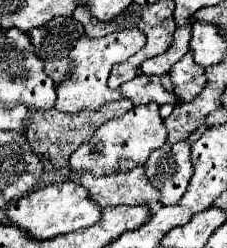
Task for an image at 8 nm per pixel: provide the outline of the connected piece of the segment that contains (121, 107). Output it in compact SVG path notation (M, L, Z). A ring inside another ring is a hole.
M122 99L122 101L114 101L110 105L100 107L98 111L82 111L76 115L66 115L60 113L56 109L50 111L38 111L38 113L30 113L28 117L28 125L26 125L26 135L28 135L28 143L32 145L32 149L42 155L44 159L48 159L56 169L62 169L68 165L68 157L86 141L90 141L90 137L94 135L94 131L104 125L110 119L116 119L120 115L124 115L128 109L132 107L130 101Z

